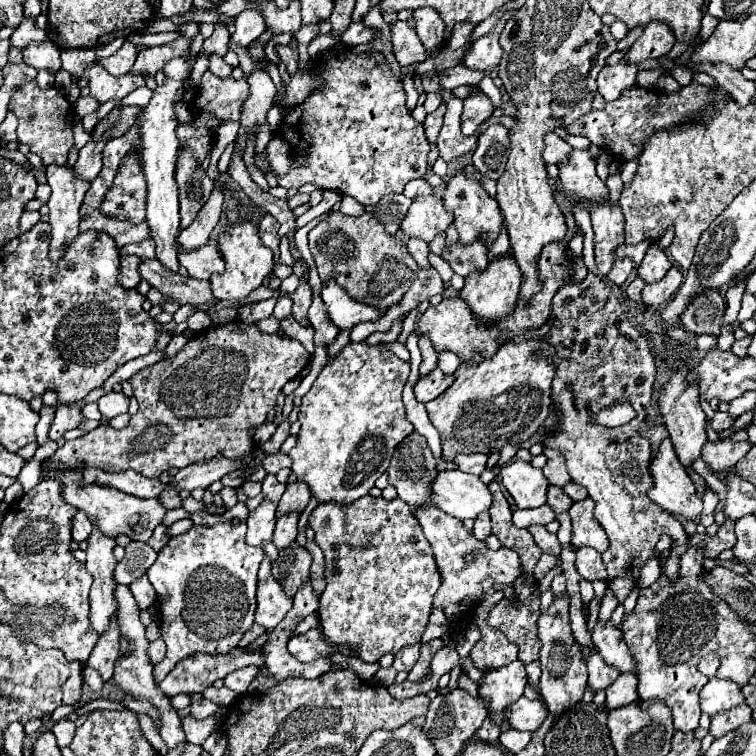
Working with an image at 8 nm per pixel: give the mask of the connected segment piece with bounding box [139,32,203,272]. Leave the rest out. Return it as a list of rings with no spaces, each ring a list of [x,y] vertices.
[[[201,32],[197,36],[191,38],[191,48],[189,54],[183,58],[175,58],[171,62],[165,64],[163,74],[165,74],[165,82],[161,86],[157,86],[153,90],[153,96],[149,100],[149,104],[143,110],[143,118],[139,122],[139,136],[143,140],[143,172],[147,178],[147,224],[151,230],[151,238],[157,244],[157,260],[163,264],[165,270],[177,272],[179,270],[179,262],[177,262],[177,254],[179,254],[179,244],[177,244],[177,236],[179,236],[179,226],[181,226],[181,218],[179,218],[179,188],[175,182],[175,162],[177,162],[177,152],[179,152],[179,140],[175,134],[177,128],[177,116],[175,116],[175,104],[183,100],[183,94],[187,90],[189,84],[189,76],[191,76],[191,60],[199,58],[203,48],[203,36]]]

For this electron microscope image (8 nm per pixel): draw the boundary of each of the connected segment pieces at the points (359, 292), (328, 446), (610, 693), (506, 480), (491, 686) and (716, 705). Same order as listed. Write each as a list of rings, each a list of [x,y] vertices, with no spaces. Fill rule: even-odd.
[[[331,212],[329,218],[309,232],[309,250],[321,280],[333,278],[351,298],[373,308],[389,308],[397,304],[417,278],[417,262],[405,244],[387,234],[385,226],[369,212],[359,218]]]
[[[349,342],[339,352],[339,356],[321,370],[311,390],[303,396],[303,404],[299,408],[301,430],[297,434],[295,448],[291,448],[289,452],[289,458],[293,460],[291,470],[297,474],[299,482],[309,484],[313,496],[319,502],[355,502],[375,486],[381,474],[385,474],[391,462],[391,454],[395,452],[399,442],[413,432],[413,424],[407,420],[401,400],[407,378],[409,362],[399,360],[379,346],[369,346],[363,342]]]
[[[621,674],[609,688],[607,688],[607,708],[619,708],[635,702],[637,696],[637,676],[635,674]]]
[[[511,460],[509,464],[501,466],[501,484],[513,496],[519,510],[545,504],[549,482],[543,472],[539,468],[533,468],[529,462]]]
[[[519,660],[499,670],[483,672],[483,678],[479,682],[479,694],[491,700],[489,712],[493,714],[493,720],[497,724],[505,722],[503,710],[511,702],[517,702],[519,696],[523,696],[525,684],[527,684],[527,672],[525,672],[525,664],[521,664]]]
[[[709,678],[709,682],[699,692],[699,696],[701,696],[701,710],[709,716],[745,702],[739,684],[731,680],[719,680],[719,678]]]

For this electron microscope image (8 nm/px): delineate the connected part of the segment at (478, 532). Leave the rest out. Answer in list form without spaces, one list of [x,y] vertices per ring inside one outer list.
[[[481,512],[481,514],[475,518],[473,536],[475,536],[477,540],[485,540],[489,534],[491,534],[491,518],[489,518],[489,512]]]

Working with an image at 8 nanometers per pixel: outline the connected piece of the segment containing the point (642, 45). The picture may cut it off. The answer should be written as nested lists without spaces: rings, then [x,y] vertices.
[[[653,20],[643,28],[643,34],[629,48],[629,52],[625,54],[625,62],[639,64],[647,58],[661,58],[671,52],[673,44],[675,44],[675,36],[671,28],[661,20]]]

